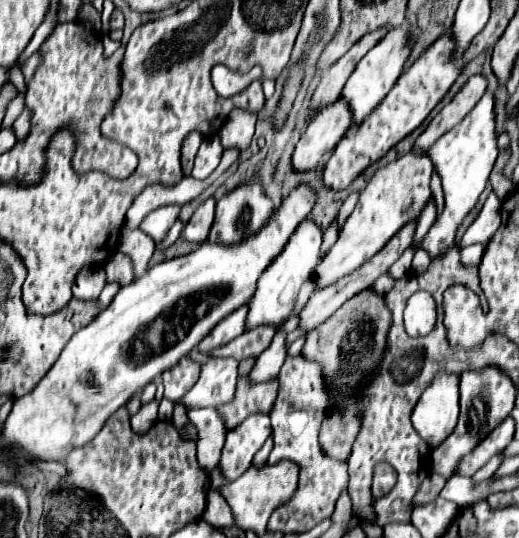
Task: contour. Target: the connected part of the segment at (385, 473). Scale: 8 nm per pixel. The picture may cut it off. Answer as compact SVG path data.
M380 462L375 466L373 482L372 482L372 495L383 496L387 494L396 484L397 473L394 468L386 462Z

